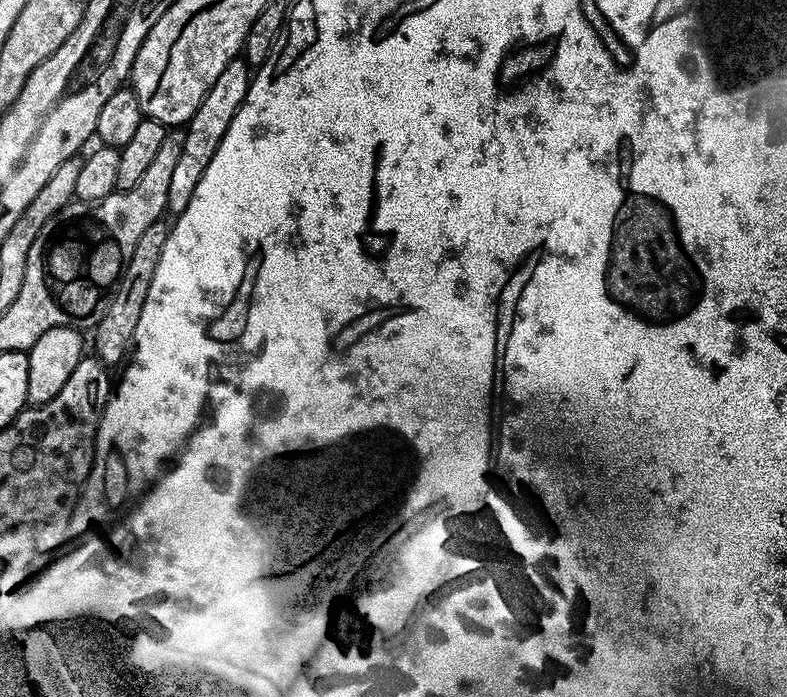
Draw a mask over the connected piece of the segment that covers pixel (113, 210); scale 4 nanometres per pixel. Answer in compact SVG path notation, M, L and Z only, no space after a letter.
M173 127L166 134L156 157L151 160L150 167L142 173L142 178L138 178L138 182L134 182L134 186L109 192L100 199L100 216L102 220L106 220L106 230L102 236L102 262L92 270L82 270L87 280L86 296L102 298L105 295L109 285L120 279L121 270L126 266L130 254L134 254L134 246L138 246L138 238L142 238L142 230L146 230L150 222L161 219L168 212L170 181L178 157L182 155L183 141L184 128Z

